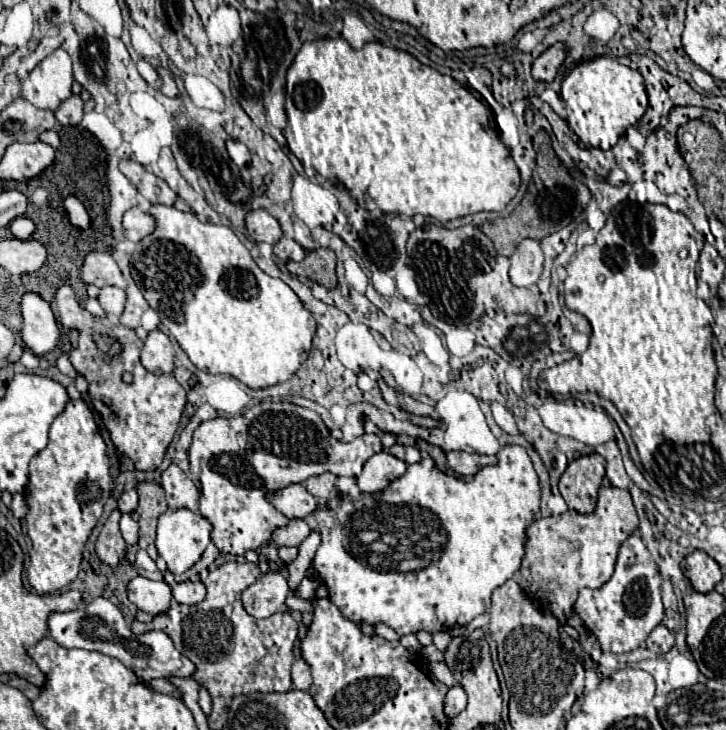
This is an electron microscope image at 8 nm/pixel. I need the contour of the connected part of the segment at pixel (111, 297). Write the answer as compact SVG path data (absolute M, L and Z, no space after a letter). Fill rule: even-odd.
M105 286L105 288L101 288L97 300L103 306L103 310L107 312L107 318L113 324L119 324L119 318L121 318L123 308L125 308L125 290L115 288L115 286Z

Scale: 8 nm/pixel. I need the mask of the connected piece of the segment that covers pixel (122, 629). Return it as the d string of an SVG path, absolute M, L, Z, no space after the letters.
M95 598L87 606L79 606L71 612L55 612L49 616L49 632L57 644L65 648L83 648L83 650L97 650L107 656L115 656L121 660L129 670L137 674L143 682L153 678L171 678L171 676L191 676L195 666L189 658L183 658L163 632L147 632L135 636L123 620L121 610L111 604L107 598Z

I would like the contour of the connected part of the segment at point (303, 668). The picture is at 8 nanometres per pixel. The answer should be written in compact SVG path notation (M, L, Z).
M297 658L293 662L291 678L293 678L293 686L297 690L309 690L309 686L311 686L311 672L309 672L307 662L303 662L303 658Z

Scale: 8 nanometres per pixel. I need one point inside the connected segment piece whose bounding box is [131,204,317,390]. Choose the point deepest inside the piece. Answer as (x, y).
(231, 318)

